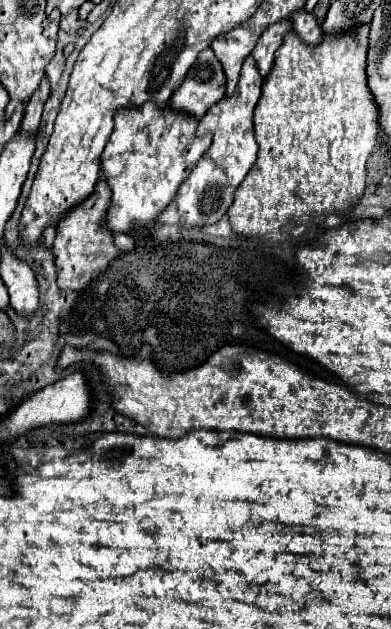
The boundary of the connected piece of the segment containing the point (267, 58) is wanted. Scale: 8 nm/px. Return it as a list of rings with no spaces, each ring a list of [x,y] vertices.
[[[288,21],[274,23],[272,27],[268,27],[268,29],[262,33],[258,45],[254,47],[252,57],[254,57],[256,67],[258,67],[258,71],[260,71],[262,77],[266,77],[268,71],[272,69],[274,55],[276,55],[276,51],[280,49],[280,45],[282,45],[282,41],[284,41],[284,35],[286,35],[288,31],[290,31],[290,23],[288,23]]]

